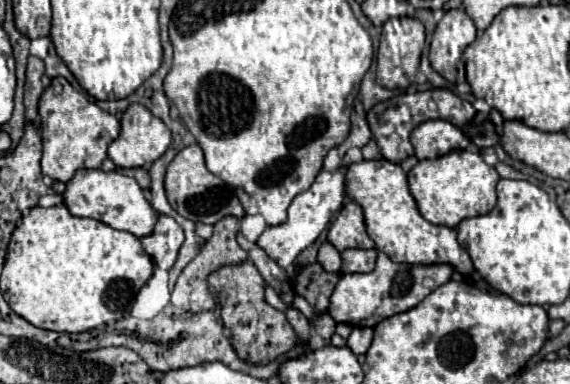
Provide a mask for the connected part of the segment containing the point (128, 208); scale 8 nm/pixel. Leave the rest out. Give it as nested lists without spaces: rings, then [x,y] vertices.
[[[80,169],[74,175],[74,179],[66,183],[64,203],[74,217],[90,217],[90,219],[102,221],[112,229],[128,231],[138,239],[148,237],[154,231],[154,225],[158,221],[156,211],[146,201],[140,185],[132,177],[126,177],[118,171],[104,173],[102,169]]]

